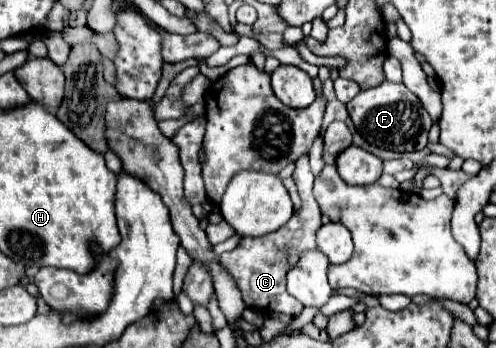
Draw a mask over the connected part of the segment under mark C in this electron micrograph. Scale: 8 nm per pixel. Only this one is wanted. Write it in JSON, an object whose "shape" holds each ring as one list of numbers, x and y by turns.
{"shape":[[304,155,296,163,296,171,294,171,292,177,296,181,296,187,298,187,298,193,300,193,300,199,302,199,302,205,294,213,294,217,274,233,268,233,268,235,262,235,262,237,256,237,256,239,242,237,236,249,220,255,220,265,234,279,236,287,242,293,246,307,254,309,254,311,274,311,274,313,296,316,304,309,300,302,295,302,293,297,288,294,286,273,292,269,292,265,298,263,298,259,304,251,316,249,316,231,322,225,320,223,320,209,318,209,314,195,312,195,314,175,310,171,308,155]]}

